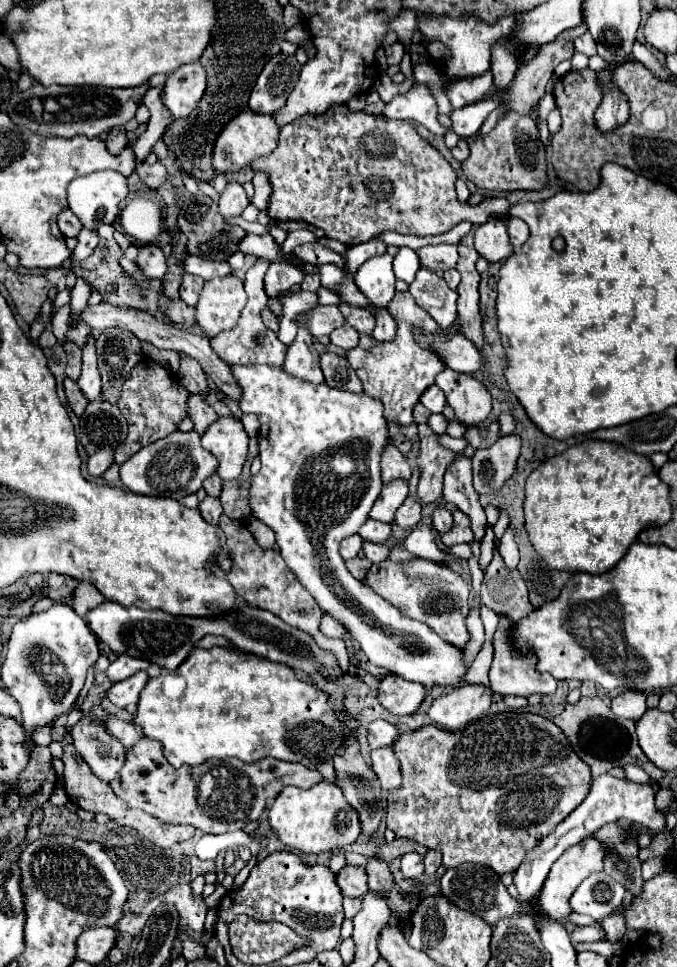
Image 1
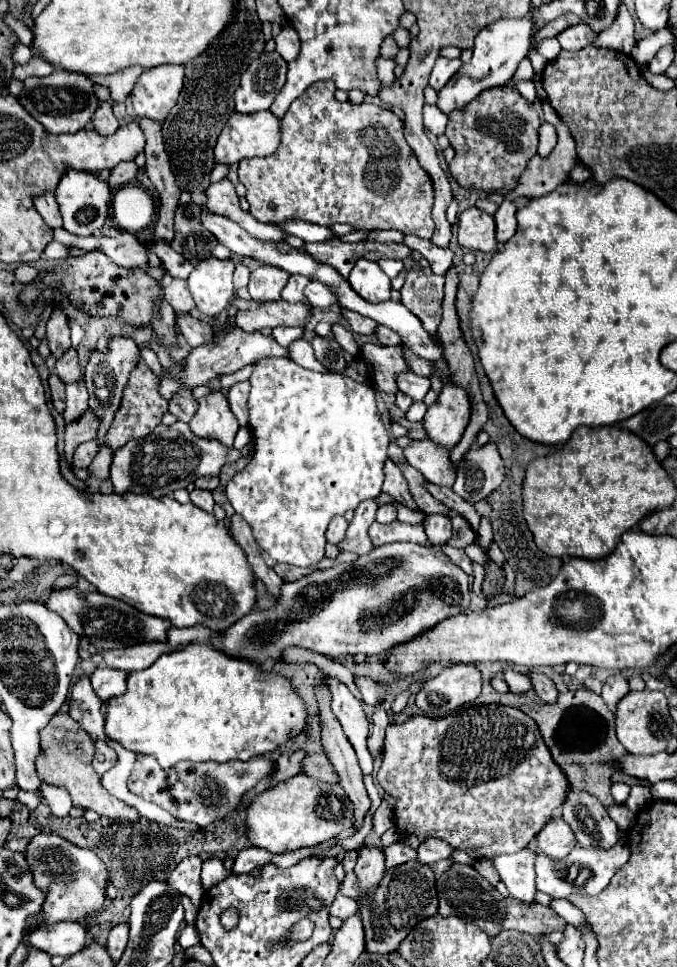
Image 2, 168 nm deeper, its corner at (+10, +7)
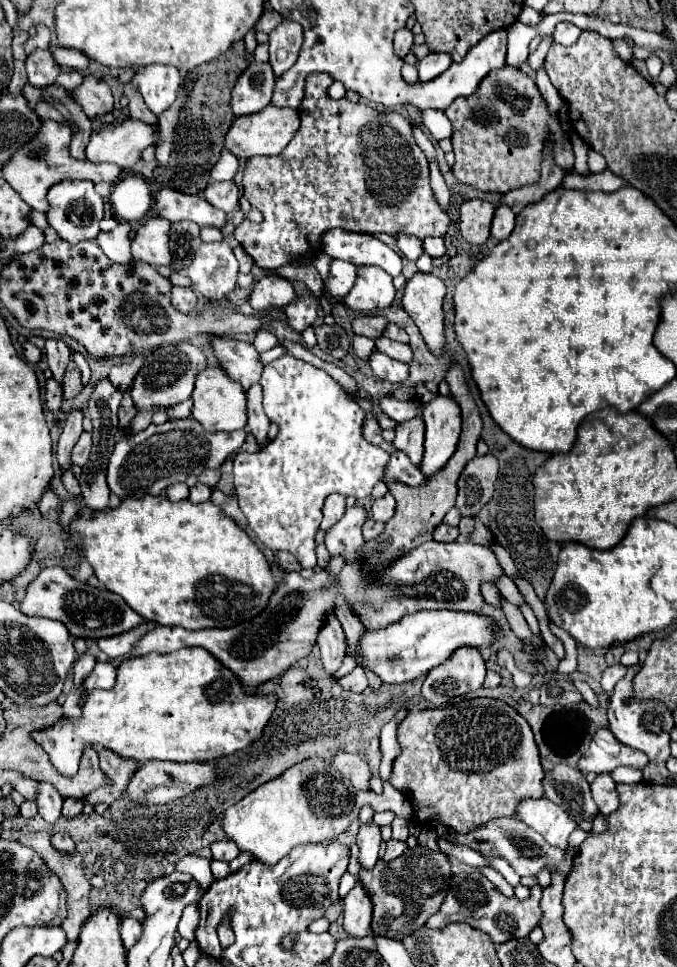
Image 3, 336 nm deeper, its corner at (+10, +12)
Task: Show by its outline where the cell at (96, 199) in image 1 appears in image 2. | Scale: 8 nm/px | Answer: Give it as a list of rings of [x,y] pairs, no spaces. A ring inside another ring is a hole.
[[[67,171],[55,189],[55,197],[59,201],[63,229],[75,235],[93,235],[101,229],[103,221],[111,209],[111,187],[107,181],[101,181],[97,175],[83,173],[83,171]]]

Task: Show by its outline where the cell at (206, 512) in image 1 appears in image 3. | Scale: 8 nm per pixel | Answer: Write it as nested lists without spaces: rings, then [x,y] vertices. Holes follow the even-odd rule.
[[[197,484],[197,486],[191,488],[189,500],[191,502],[205,502],[205,500],[209,500],[209,496],[211,496],[211,488],[205,486],[205,484]]]

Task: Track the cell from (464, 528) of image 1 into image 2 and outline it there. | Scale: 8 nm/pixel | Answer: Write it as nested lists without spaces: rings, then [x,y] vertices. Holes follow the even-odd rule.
[[[453,515],[451,517],[453,523],[453,537],[447,541],[451,547],[467,547],[473,543],[473,531],[469,527],[469,523],[461,517],[461,515]]]

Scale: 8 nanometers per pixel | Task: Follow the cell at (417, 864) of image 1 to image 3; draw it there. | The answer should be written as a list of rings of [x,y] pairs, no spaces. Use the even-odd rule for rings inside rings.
[[[391,838],[391,840],[385,842],[385,856],[383,856],[383,860],[389,862],[389,860],[401,856],[405,850],[407,850],[407,844],[405,842],[399,842],[399,840],[393,840]]]

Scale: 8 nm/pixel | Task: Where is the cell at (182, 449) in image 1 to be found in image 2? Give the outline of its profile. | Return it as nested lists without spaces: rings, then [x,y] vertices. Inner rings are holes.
[[[175,421],[171,427],[159,425],[149,437],[133,439],[125,447],[117,449],[113,453],[111,473],[113,473],[113,487],[117,493],[133,491],[133,493],[147,493],[153,497],[171,495],[175,489],[183,489],[189,483],[193,483],[197,477],[215,475],[225,463],[233,463],[241,457],[241,451],[237,449],[215,449],[215,443],[211,441],[207,453],[205,453],[205,439],[199,439],[191,433],[189,425],[183,421]]]

